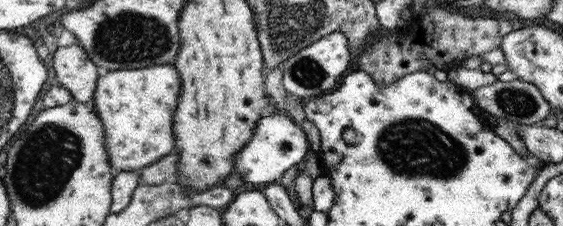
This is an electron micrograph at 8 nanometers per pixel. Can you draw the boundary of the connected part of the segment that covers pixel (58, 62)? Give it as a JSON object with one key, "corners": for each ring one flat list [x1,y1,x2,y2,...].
{"corners":[[77,44,59,47,54,52,53,66,59,85,66,87,74,101,86,103,97,89,98,66,89,58,85,48]]}

